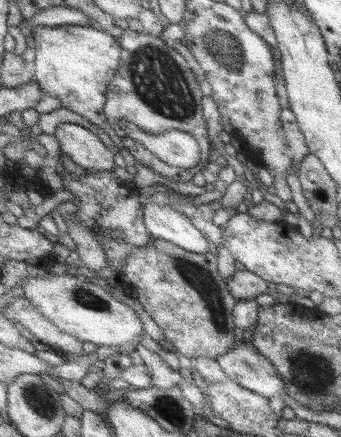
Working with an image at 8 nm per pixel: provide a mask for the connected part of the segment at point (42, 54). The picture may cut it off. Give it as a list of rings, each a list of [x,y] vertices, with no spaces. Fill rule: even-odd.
[[[79,25],[38,27],[33,34],[36,42],[36,60],[33,65],[34,81],[43,87],[43,91],[46,91],[47,95],[60,99],[65,108],[79,113],[93,125],[104,130],[107,127],[107,117],[103,111],[105,111],[108,92],[123,61],[124,49],[120,39],[105,30],[99,30],[96,26]]]

